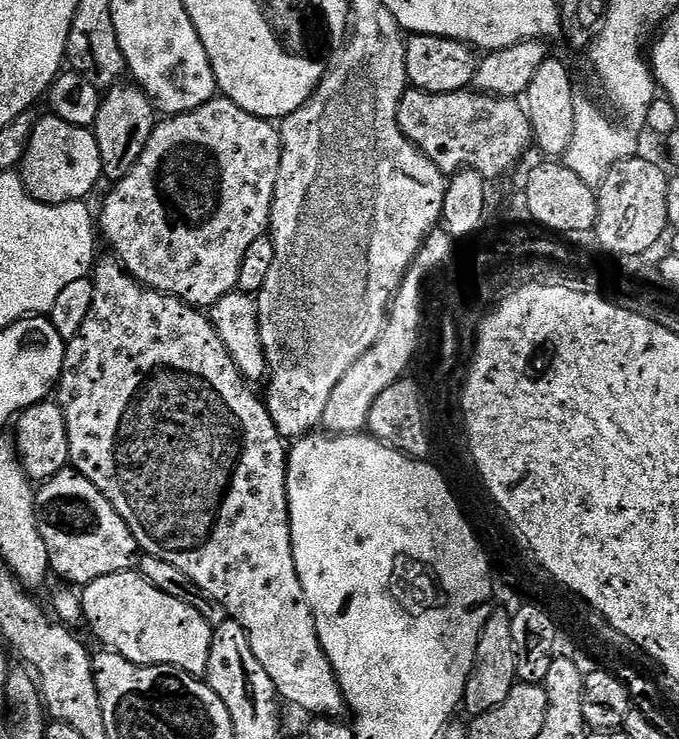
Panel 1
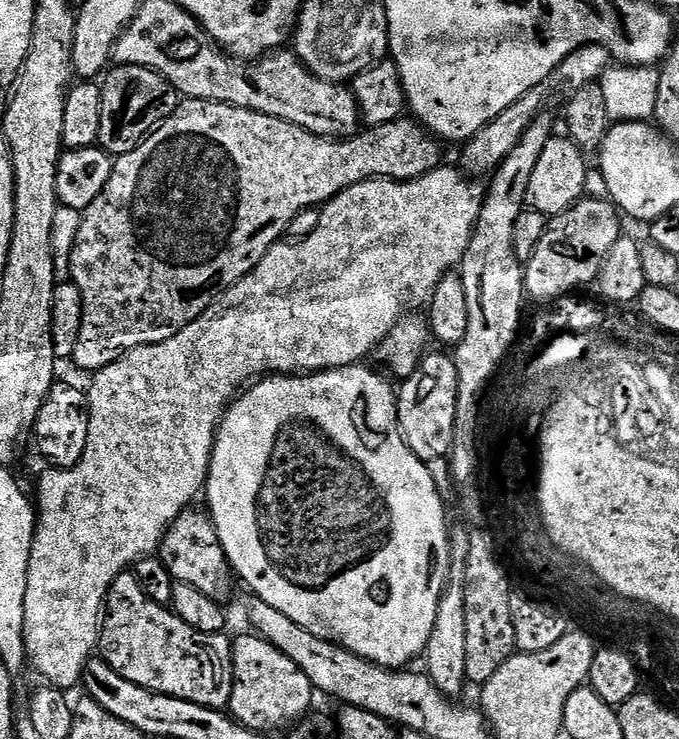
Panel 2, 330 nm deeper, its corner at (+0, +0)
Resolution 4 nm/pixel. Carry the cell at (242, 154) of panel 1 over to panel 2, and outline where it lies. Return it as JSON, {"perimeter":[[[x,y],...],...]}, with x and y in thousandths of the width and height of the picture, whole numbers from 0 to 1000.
{"perimeter":[[[272,134],[249,158],[214,184],[200,202],[191,203],[183,211],[169,212],[162,246],[156,246],[150,263],[144,263],[144,268],[133,273],[133,279],[124,283],[118,294],[115,322],[106,334],[97,364],[99,372],[106,372],[102,373],[105,383],[112,384],[121,398],[121,447],[115,451],[115,468],[109,468],[105,491],[113,493],[121,502],[130,503],[128,506],[140,506],[162,495],[162,490],[168,490],[180,479],[203,468],[231,465],[244,463],[244,457],[256,457],[262,447],[286,436],[286,430],[299,425],[333,391],[345,387],[362,371],[368,371],[368,365],[374,365],[374,360],[386,355],[386,349],[401,337],[401,332],[414,329],[427,300],[433,300],[433,295],[439,295],[445,284],[471,281],[490,271],[504,257],[527,252],[527,246],[613,244],[619,238],[626,238],[633,230],[649,226],[648,199],[651,199],[649,191],[607,160],[591,160],[555,173],[542,171],[524,183],[514,184],[511,189],[498,189],[465,184],[461,179],[452,179],[448,173],[433,171],[415,160],[380,154],[367,146],[308,135]]]}

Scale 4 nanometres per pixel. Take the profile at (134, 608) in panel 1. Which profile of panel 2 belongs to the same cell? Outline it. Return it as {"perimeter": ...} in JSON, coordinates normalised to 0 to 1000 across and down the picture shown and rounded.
{"perimeter":[[[190,771],[168,782],[159,800],[144,882],[162,903],[180,912],[180,917],[191,917],[191,923],[215,934],[268,945],[292,955],[330,961],[334,959],[342,938],[342,866],[333,862],[330,858],[297,858],[274,847],[274,842],[268,842],[268,836],[262,836],[252,821],[222,812],[200,786],[199,773]]]}

